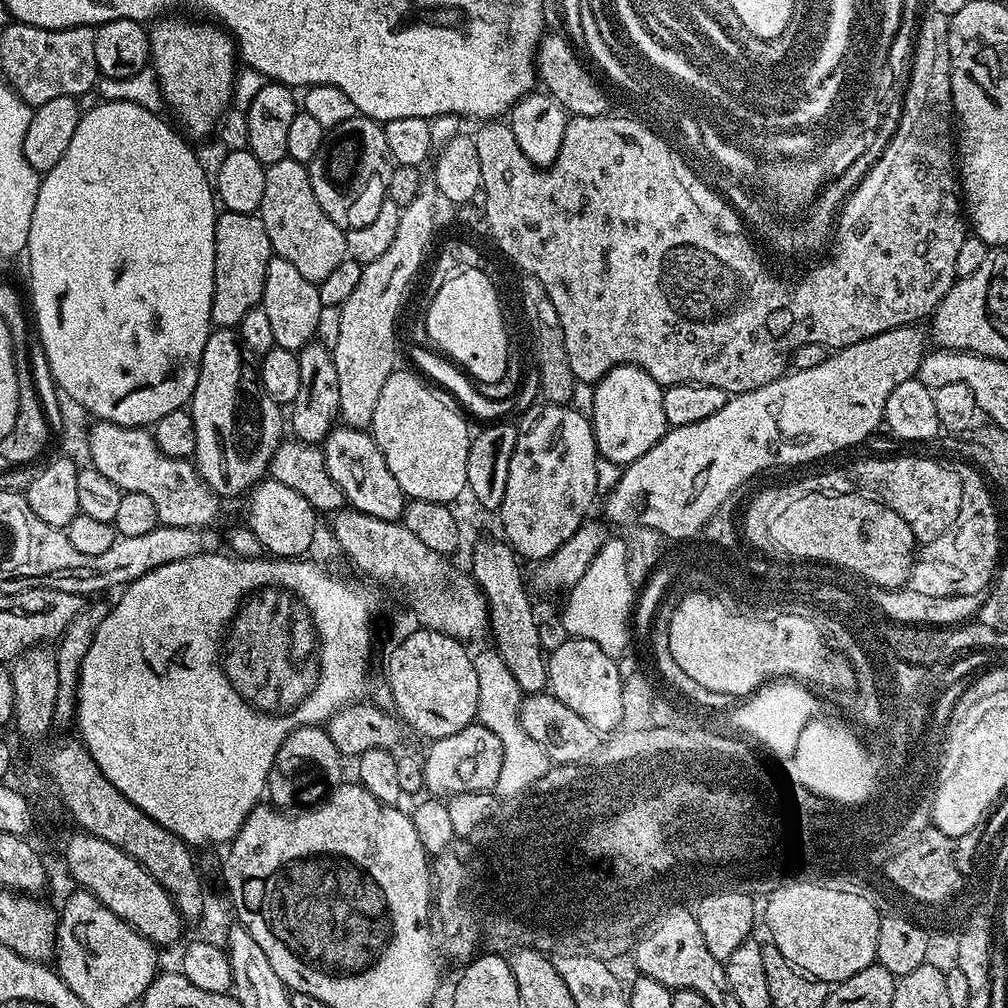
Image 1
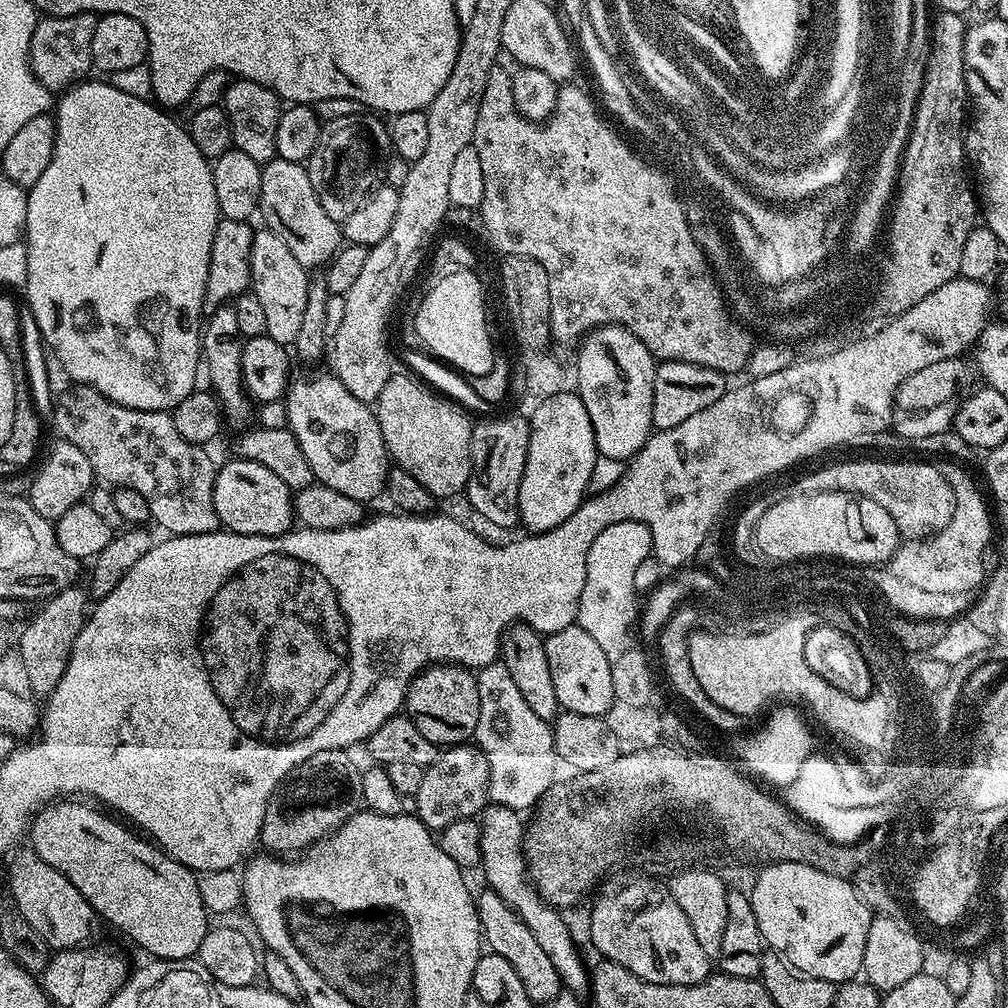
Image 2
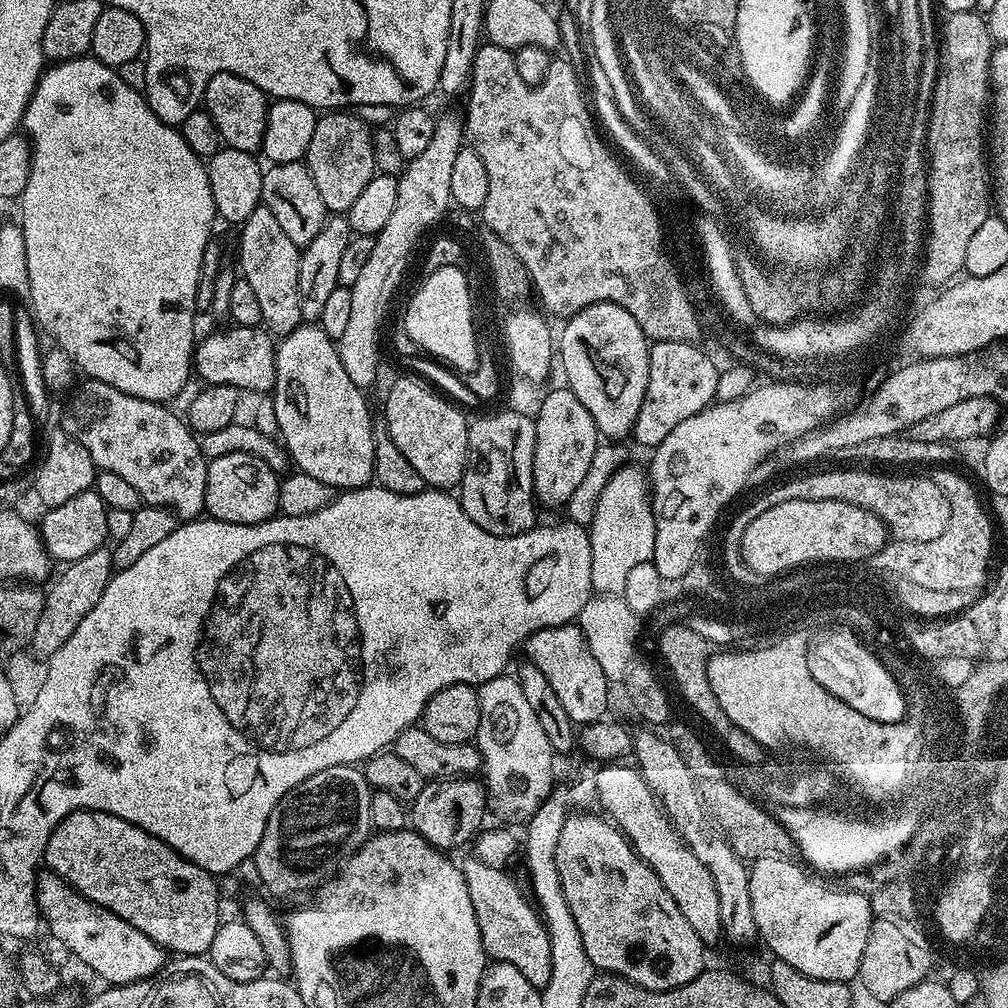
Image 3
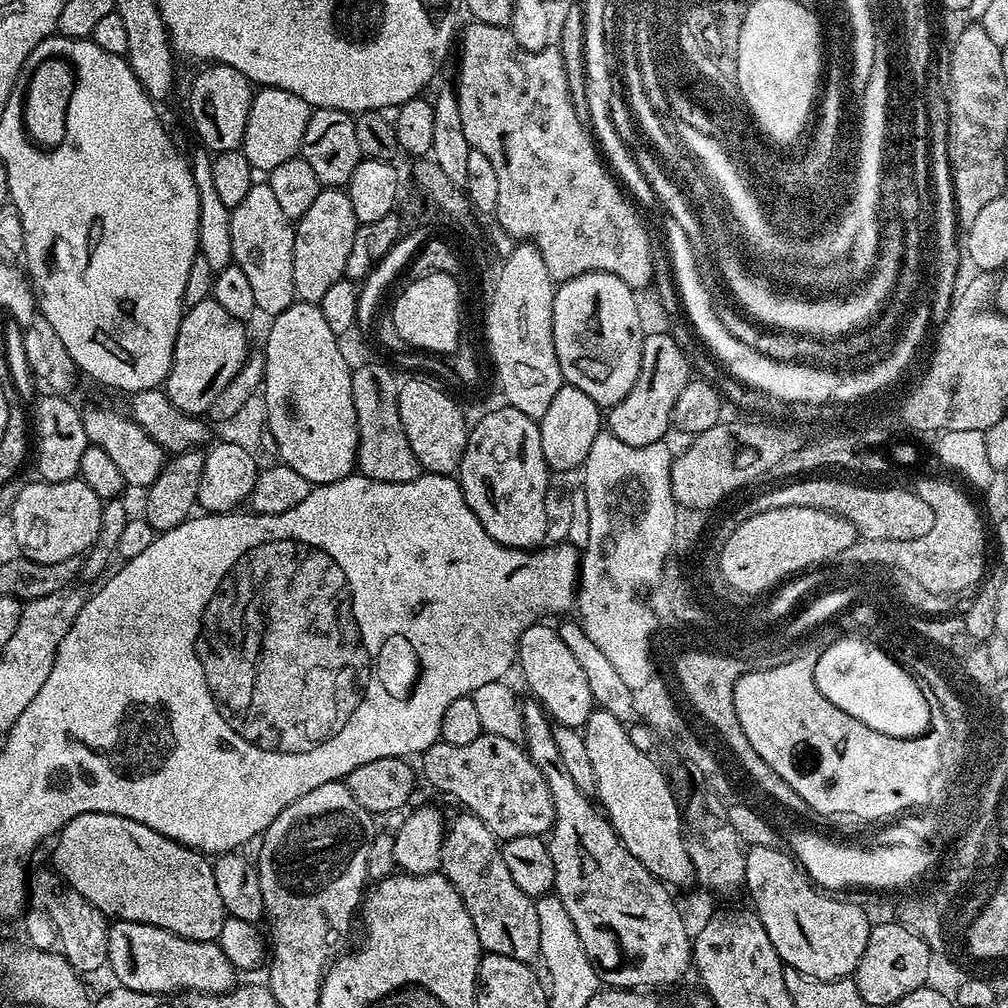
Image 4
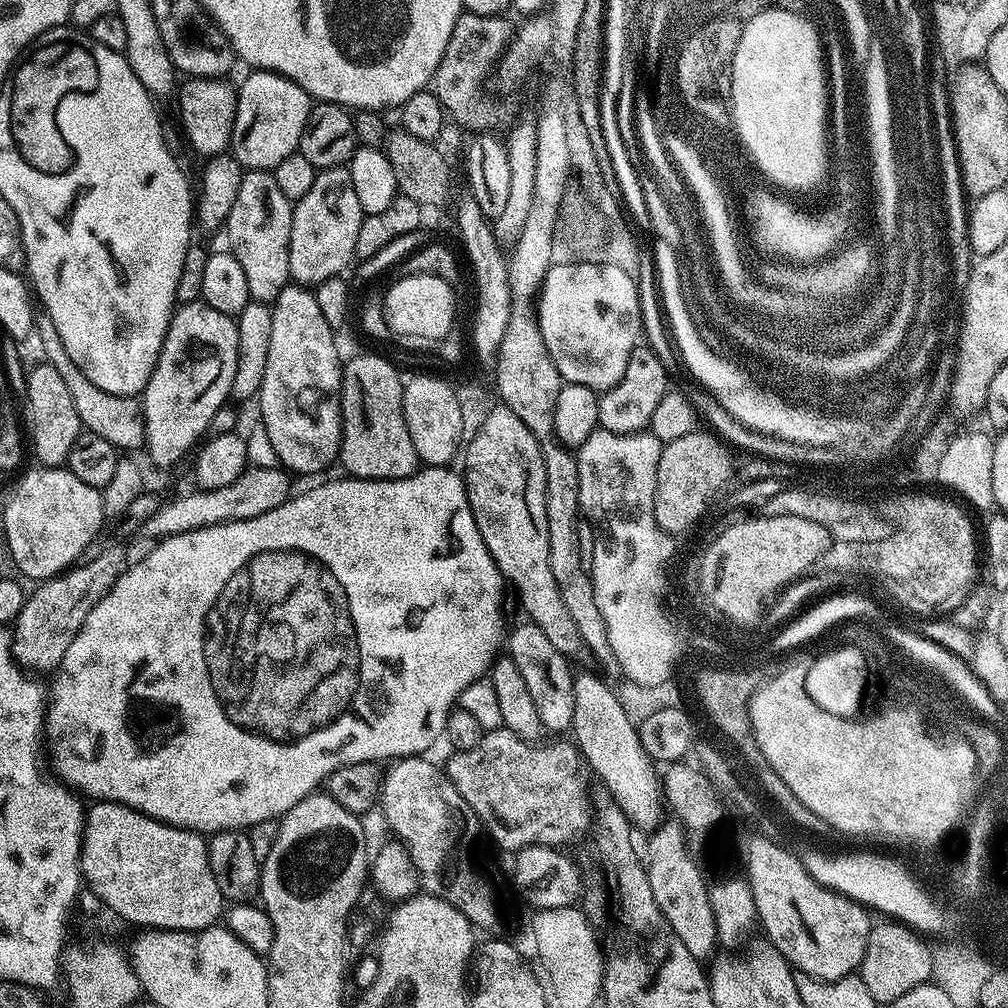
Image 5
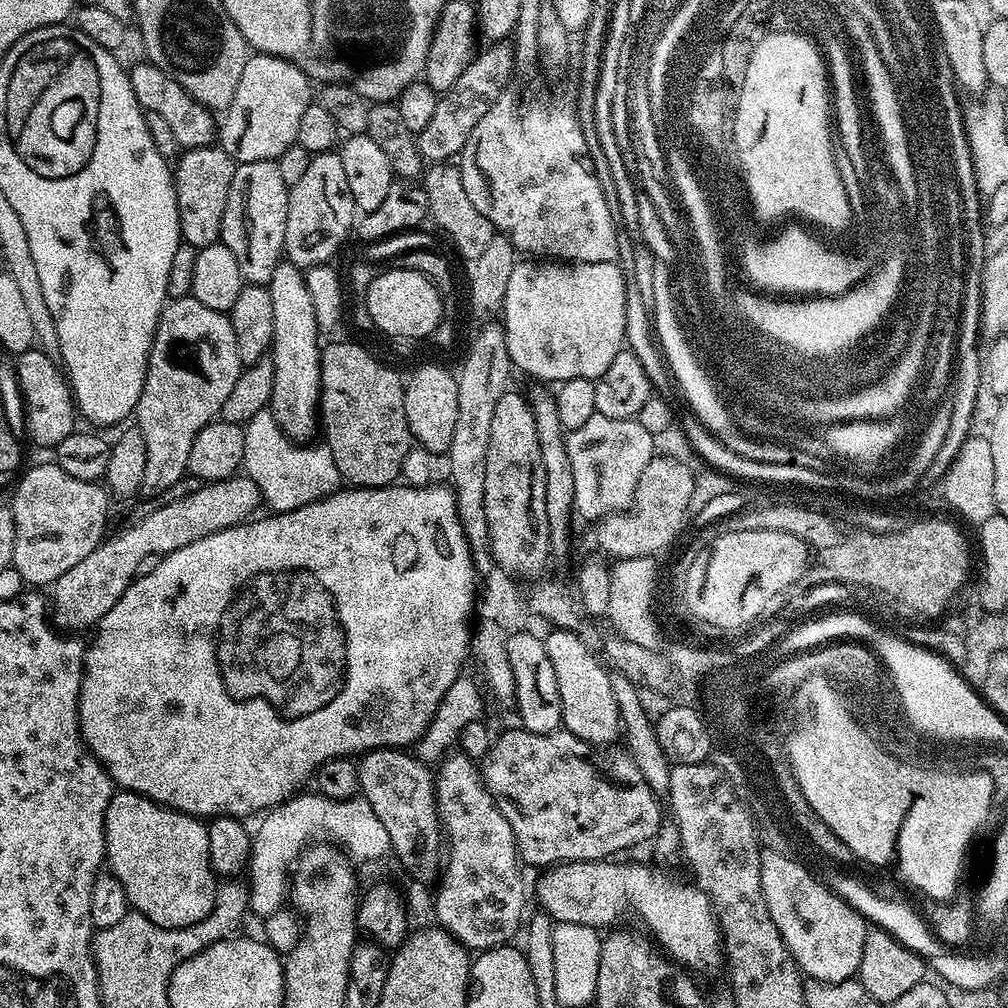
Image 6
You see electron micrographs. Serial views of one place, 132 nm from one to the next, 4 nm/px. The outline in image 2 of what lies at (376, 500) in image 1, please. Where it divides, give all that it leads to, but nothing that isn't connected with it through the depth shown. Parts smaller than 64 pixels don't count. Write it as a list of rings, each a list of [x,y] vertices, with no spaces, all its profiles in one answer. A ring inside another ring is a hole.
[[[320,370],[309,371],[309,376],[297,375],[289,383],[286,427],[298,438],[298,446],[302,446],[302,454],[319,483],[346,494],[346,498],[369,502],[385,491],[390,471],[390,457],[376,413],[354,398],[331,371],[316,371]]]

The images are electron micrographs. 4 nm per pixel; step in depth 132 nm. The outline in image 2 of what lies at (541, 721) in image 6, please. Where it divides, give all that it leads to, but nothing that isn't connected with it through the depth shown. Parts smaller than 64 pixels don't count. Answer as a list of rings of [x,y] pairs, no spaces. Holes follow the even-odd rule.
[[[577,623],[557,632],[547,633],[544,641],[546,662],[550,662],[550,678],[554,678],[554,691],[558,693],[561,709],[574,714],[607,717],[613,711],[614,686],[611,684],[611,659],[582,630]]]

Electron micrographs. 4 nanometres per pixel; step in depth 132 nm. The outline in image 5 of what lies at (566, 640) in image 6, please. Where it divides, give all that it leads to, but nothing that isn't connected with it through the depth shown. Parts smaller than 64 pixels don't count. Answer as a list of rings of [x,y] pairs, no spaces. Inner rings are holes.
[[[588,672],[581,676],[579,673],[574,679],[574,718],[570,732],[576,735],[574,743],[583,763],[600,775],[597,776],[599,783],[608,787],[633,829],[640,831],[641,828],[645,834],[655,832],[666,816],[657,765],[640,745],[637,725],[626,716],[617,693]]]

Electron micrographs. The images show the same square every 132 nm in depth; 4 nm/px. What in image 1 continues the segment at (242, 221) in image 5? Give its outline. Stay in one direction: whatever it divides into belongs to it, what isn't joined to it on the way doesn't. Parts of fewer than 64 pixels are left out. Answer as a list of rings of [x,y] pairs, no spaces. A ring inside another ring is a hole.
[[[273,255],[270,266],[266,266],[262,307],[272,323],[276,347],[299,353],[301,348],[316,340],[318,314],[324,309],[318,298],[318,287],[313,281],[302,278],[302,273],[292,263],[286,262],[286,258]]]

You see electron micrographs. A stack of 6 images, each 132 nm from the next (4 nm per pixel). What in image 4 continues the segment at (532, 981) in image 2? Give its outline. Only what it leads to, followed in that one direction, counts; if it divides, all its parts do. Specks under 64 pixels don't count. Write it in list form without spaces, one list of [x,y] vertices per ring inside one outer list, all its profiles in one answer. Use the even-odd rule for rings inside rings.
[[[471,812],[461,813],[447,825],[444,844],[440,847],[439,871],[462,898],[485,953],[502,954],[523,964],[535,965],[540,960],[536,900],[510,878],[510,870],[506,870],[502,859],[501,841],[495,834]]]

